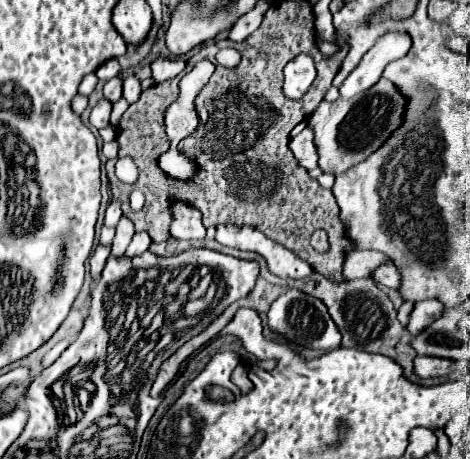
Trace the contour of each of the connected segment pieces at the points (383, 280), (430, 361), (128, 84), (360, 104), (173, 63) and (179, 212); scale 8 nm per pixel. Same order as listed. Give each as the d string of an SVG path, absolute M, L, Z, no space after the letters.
M388 263L388 265L384 265L384 267L378 267L378 269L372 273L372 279L374 279L376 283L380 283L380 285L386 285L386 287L394 289L394 291L400 289L400 271L398 271L392 263Z
M416 357L414 359L414 371L418 377L448 375L448 367L452 367L450 359L440 359L440 357Z
M134 75L126 77L126 79L124 79L124 91L122 91L122 97L124 97L128 103L136 103L136 99L140 97L140 93L142 93L140 81L138 81Z
M380 79L374 87L348 101L322 101L312 113L310 125L316 131L316 147L320 151L320 167L324 169L324 173L340 175L360 161L368 159L404 123L406 105L406 97L388 79Z
M156 59L152 65L152 79L156 83L162 83L162 81L168 81L168 79L174 79L176 75L180 75L184 69L186 69L186 61L182 59Z
M174 201L170 207L172 207L170 235L174 239L204 239L206 237L206 227L202 225L202 213L196 207L182 201Z

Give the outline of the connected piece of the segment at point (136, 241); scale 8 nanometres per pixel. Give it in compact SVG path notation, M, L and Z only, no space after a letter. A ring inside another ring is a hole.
M146 231L134 233L134 237L132 237L132 241L130 241L128 249L126 249L126 255L128 255L128 257L142 255L142 253L144 253L144 251L150 247L150 243L152 243L152 239L150 239L150 235L148 235Z

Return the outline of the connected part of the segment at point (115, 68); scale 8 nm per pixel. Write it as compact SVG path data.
M110 59L110 61L106 61L102 67L98 67L96 77L102 79L102 81L108 81L108 79L116 77L118 73L120 73L120 65L118 65L118 61L116 61L116 59Z

